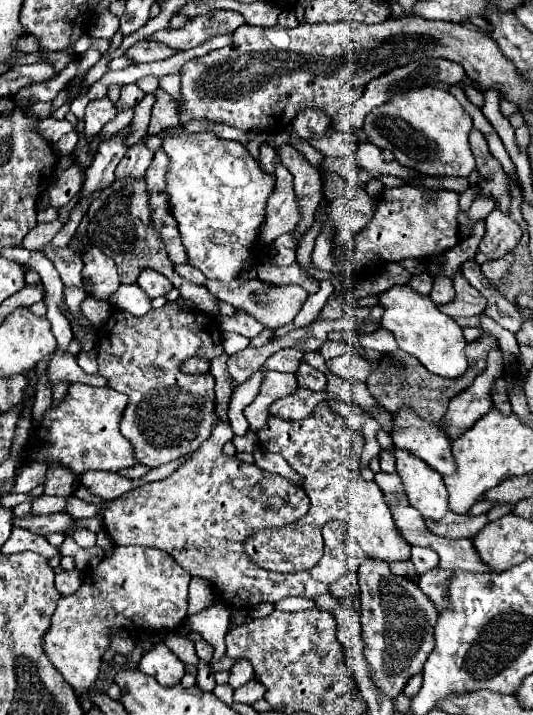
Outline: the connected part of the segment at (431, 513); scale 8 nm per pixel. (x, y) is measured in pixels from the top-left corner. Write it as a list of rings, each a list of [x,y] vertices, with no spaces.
[[[395,450],[395,458],[409,504],[417,508],[423,518],[441,520],[449,512],[449,494],[443,476],[435,474],[435,470],[425,462],[419,462],[419,458],[403,454],[403,450]]]

